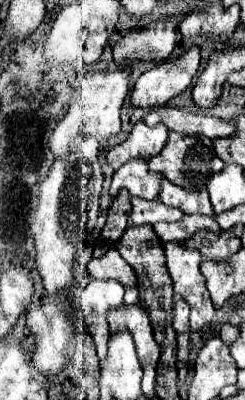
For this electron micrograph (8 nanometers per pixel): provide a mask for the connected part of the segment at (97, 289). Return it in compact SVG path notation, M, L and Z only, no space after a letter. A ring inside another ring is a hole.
M91 279L77 297L83 323L97 345L99 357L107 353L107 341L109 341L109 325L105 319L105 311L109 307L121 305L121 301L123 301L123 285L119 285L119 281Z

